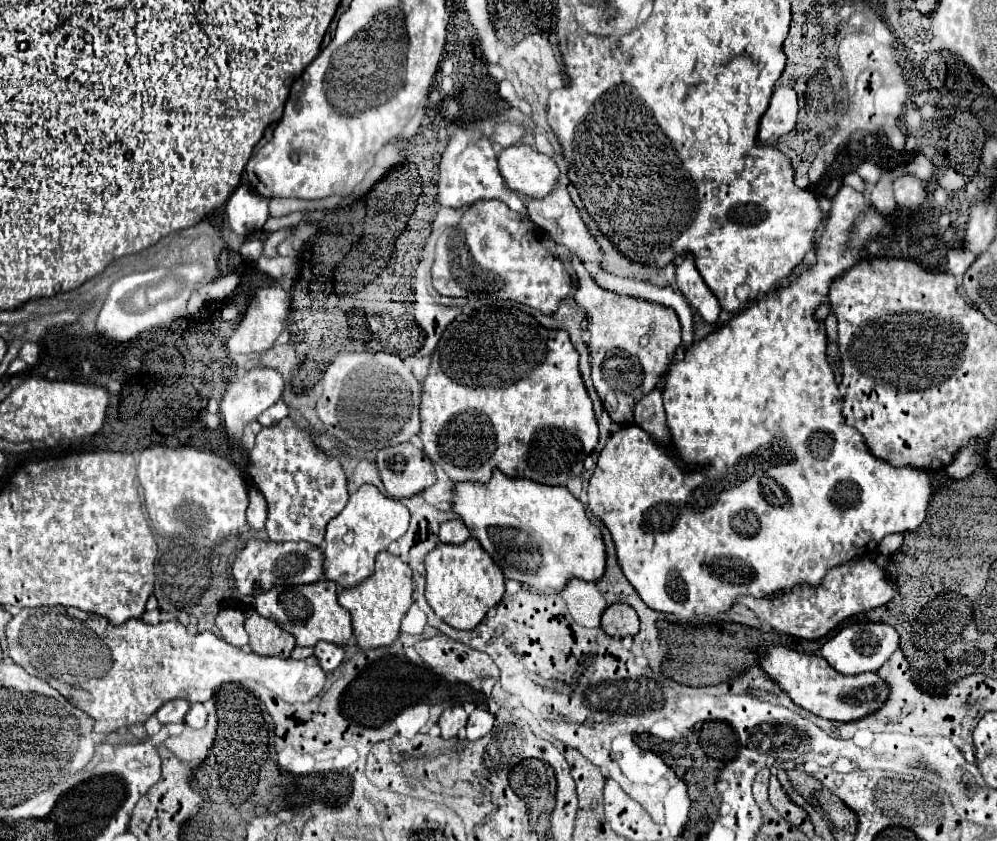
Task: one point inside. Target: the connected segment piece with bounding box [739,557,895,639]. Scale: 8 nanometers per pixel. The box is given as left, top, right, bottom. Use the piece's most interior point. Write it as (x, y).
(806, 612)

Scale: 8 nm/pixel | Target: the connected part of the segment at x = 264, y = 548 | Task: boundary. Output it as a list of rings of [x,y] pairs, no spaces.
[[[251,537],[245,543],[245,549],[233,561],[233,577],[235,587],[243,595],[253,595],[253,583],[259,583],[263,589],[271,589],[273,585],[305,585],[323,579],[321,575],[321,547],[309,545],[305,541],[299,543],[273,543]]]

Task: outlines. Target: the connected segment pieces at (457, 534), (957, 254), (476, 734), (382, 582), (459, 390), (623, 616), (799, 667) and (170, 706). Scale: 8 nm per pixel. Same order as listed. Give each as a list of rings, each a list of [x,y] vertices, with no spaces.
[[[451,519],[441,525],[439,539],[443,543],[463,543],[469,539],[469,529],[465,529],[465,525],[461,525],[461,519]]]
[[[951,249],[947,253],[947,267],[955,277],[961,277],[973,261],[975,261],[975,255],[965,249]]]
[[[477,707],[469,715],[469,721],[467,721],[467,739],[475,741],[475,739],[481,739],[483,735],[487,735],[493,727],[493,721],[495,721],[495,717],[487,709]]]
[[[381,551],[377,555],[377,569],[371,577],[355,585],[355,589],[343,589],[339,593],[339,603],[351,613],[353,619],[353,635],[357,639],[357,647],[373,649],[383,645],[393,645],[399,637],[401,619],[413,603],[413,585],[411,585],[411,569],[399,557],[389,551]]]
[[[483,311],[483,313],[475,313],[471,317],[461,319],[461,323],[459,323],[459,315],[457,315],[455,321],[443,331],[439,345],[431,355],[431,369],[423,381],[421,411],[419,411],[419,415],[421,415],[421,435],[419,437],[423,441],[423,451],[427,453],[427,457],[433,463],[441,465],[443,471],[455,483],[473,481],[473,483],[485,485],[491,479],[491,469],[497,467],[507,477],[527,477],[527,479],[533,479],[533,481],[545,483],[545,485],[565,485],[569,477],[581,475],[583,459],[585,459],[585,455],[589,455],[595,449],[597,439],[599,439],[593,405],[591,405],[591,399],[589,399],[589,393],[585,389],[585,383],[583,383],[583,377],[581,377],[577,363],[579,363],[579,353],[573,347],[569,333],[561,331],[561,329],[547,329],[529,313]]]
[[[627,603],[609,605],[601,617],[601,629],[611,637],[635,635],[639,631],[639,617]]]
[[[765,645],[761,649],[761,667],[763,671],[777,681],[777,685],[803,709],[831,721],[849,723],[863,719],[881,705],[885,705],[889,697],[889,685],[885,679],[879,677],[879,673],[859,673],[859,675],[841,675],[837,673],[823,657],[799,653],[789,647],[781,645]]]
[[[177,699],[177,701],[165,703],[165,705],[155,713],[155,717],[159,719],[161,725],[167,725],[167,723],[183,723],[187,711],[189,711],[189,703],[183,701],[183,699]]]

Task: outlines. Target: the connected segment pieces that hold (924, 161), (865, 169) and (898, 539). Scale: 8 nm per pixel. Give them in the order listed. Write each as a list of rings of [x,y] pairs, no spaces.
[[[919,153],[919,155],[909,163],[909,173],[915,175],[915,177],[919,177],[919,179],[923,179],[923,181],[927,181],[927,179],[931,177],[931,173],[933,173],[933,165],[931,165],[931,161],[929,161],[925,155]]]
[[[861,163],[861,165],[857,167],[857,175],[859,175],[865,183],[875,185],[877,179],[879,179],[879,175],[881,175],[881,169],[875,167],[873,163]]]
[[[901,533],[889,534],[887,537],[883,537],[883,541],[879,543],[879,551],[881,551],[883,555],[893,555],[893,553],[901,547],[903,540],[904,535]]]

